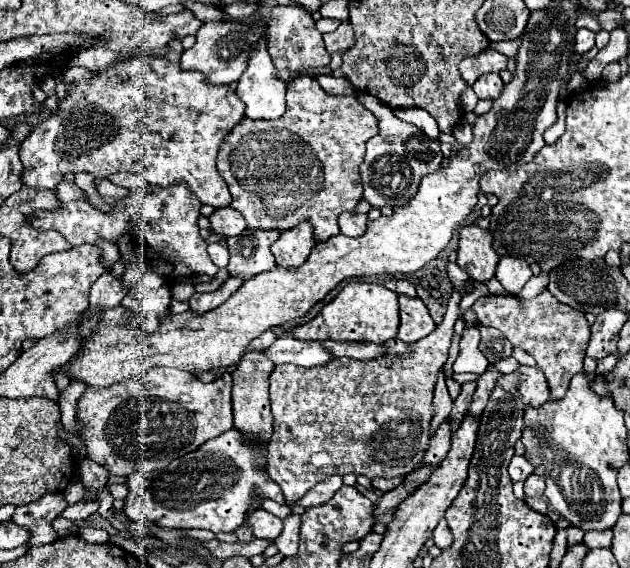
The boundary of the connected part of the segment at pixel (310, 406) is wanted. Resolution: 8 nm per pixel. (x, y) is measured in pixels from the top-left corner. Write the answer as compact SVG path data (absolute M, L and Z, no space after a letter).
M453 293L449 303L447 304L447 311L445 319L441 325L437 325L433 329L433 333L429 333L427 337L423 337L417 343L403 343L397 337L387 341L387 355L379 357L379 359L369 359L369 361L357 361L357 359L349 359L349 357L335 357L335 361L331 361L331 365L321 365L321 367L299 367L299 365L275 365L271 377L269 377L269 391L271 391L271 411L273 411L273 435L271 441L267 445L269 451L269 463L267 463L267 471L269 477L283 489L283 495L287 501L299 501L311 487L315 487L317 483L325 481L331 475L345 475L345 473L355 473L355 475L367 475L369 479L373 477L397 477L397 475L407 475L411 473L423 459L423 453L427 449L429 443L429 421L433 417L433 409L431 409L431 399L433 399L433 387L437 381L437 371L443 367L443 363L447 361L447 353L449 353L449 343L454 334L454 325L457 321L457 313L459 313L459 301L461 295Z

